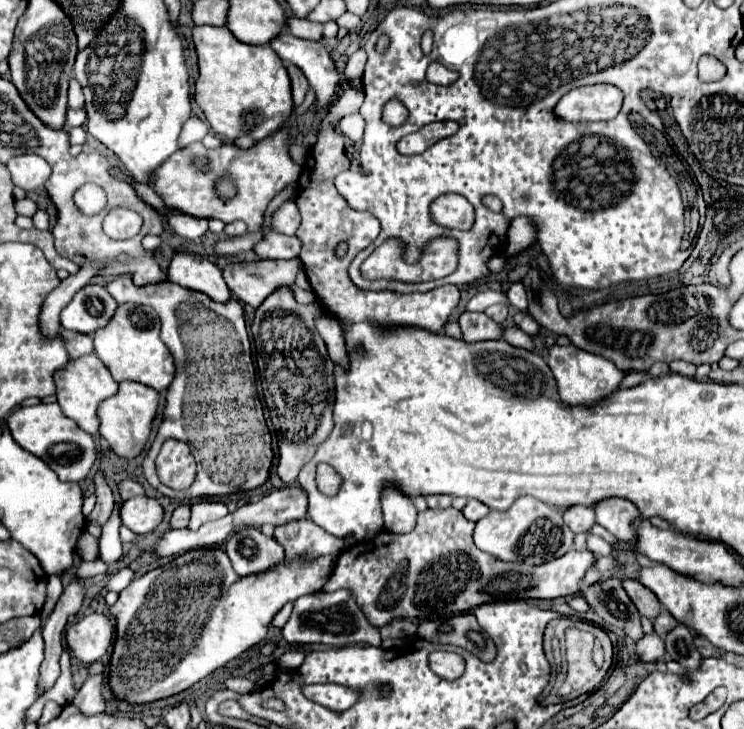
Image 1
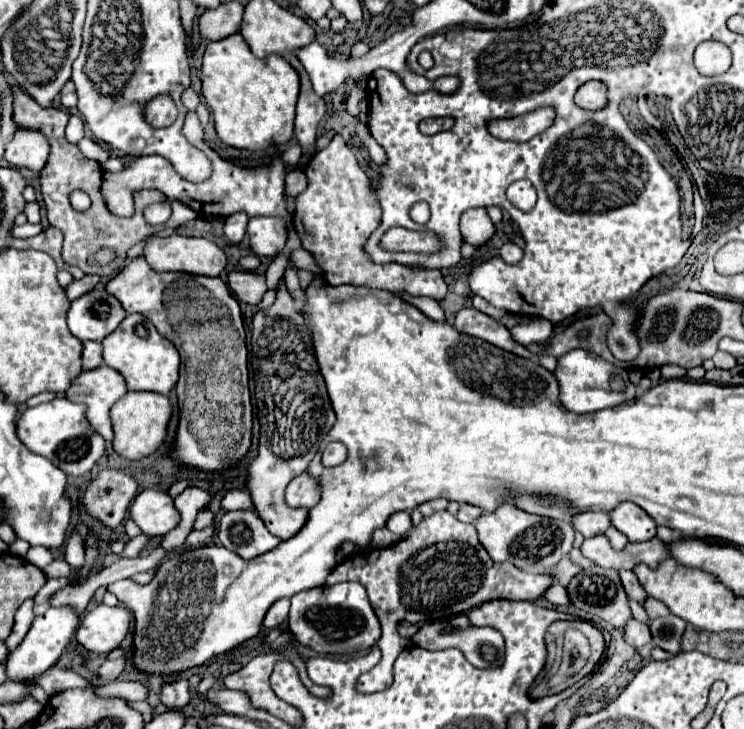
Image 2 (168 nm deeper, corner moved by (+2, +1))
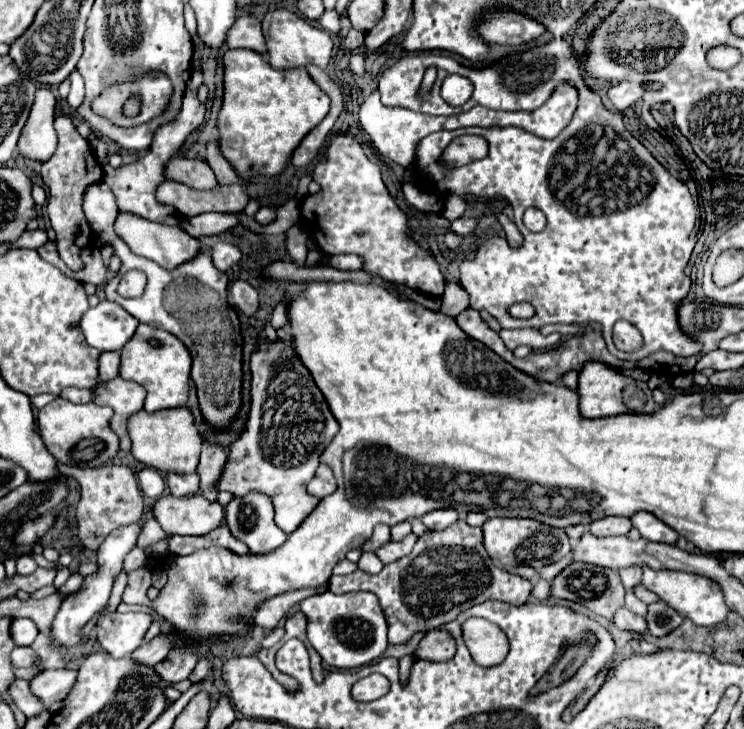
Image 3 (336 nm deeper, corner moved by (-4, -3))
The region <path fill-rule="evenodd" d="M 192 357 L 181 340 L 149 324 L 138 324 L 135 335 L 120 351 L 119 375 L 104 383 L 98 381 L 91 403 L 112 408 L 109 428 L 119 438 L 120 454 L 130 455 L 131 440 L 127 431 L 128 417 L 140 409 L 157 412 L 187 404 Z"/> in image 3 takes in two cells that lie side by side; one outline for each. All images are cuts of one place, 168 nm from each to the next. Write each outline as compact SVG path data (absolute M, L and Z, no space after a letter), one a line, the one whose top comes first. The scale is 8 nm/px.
M138 324L135 335L120 351L119 376L146 389L143 410L157 412L187 404L192 357L181 340L149 324Z
M119 375L104 383L96 383L91 403L112 408L113 415L109 420L109 428L119 438L119 451L122 455L124 452L125 455L130 455L131 450L131 440L127 431L128 417L143 409L145 397L144 387Z

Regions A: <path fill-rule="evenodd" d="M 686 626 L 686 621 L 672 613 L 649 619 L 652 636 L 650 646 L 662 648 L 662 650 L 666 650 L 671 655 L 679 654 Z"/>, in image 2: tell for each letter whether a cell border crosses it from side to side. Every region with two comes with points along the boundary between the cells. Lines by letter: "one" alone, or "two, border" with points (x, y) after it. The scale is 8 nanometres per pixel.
A: one

